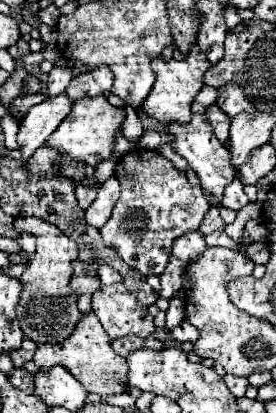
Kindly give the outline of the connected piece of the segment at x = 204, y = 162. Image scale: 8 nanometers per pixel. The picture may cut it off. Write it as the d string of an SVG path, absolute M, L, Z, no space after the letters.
M203 86L193 102L193 120L189 124L169 124L169 134L175 138L171 142L173 150L179 152L187 162L189 166L197 172L199 176L199 182L201 182L201 188L211 194L217 204L221 204L221 198L223 198L223 190L227 184L231 184L235 178L237 178L237 170L233 170L233 166L229 164L229 150L215 138L211 126L209 126L209 120L207 120L207 106L215 104L217 100L217 90L211 88L211 86Z

